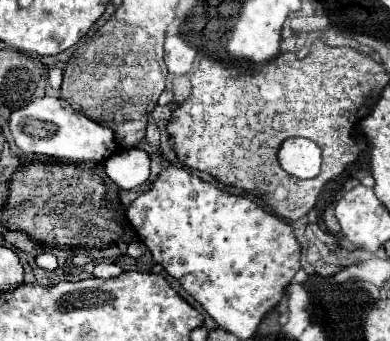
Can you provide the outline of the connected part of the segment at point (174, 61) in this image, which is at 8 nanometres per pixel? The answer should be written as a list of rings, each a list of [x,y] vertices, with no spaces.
[[[178,35],[166,37],[164,43],[164,61],[170,75],[186,75],[192,67],[196,51],[188,47]]]

